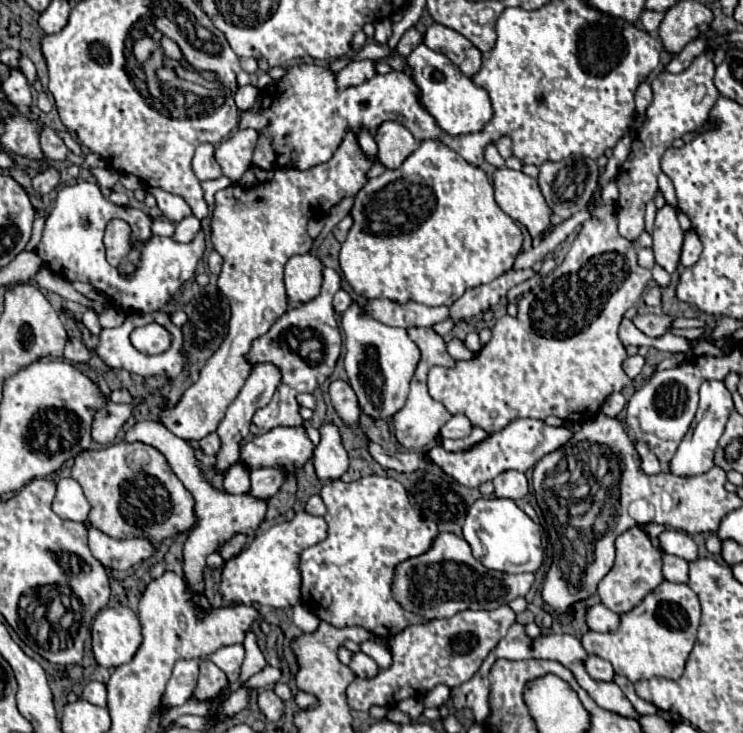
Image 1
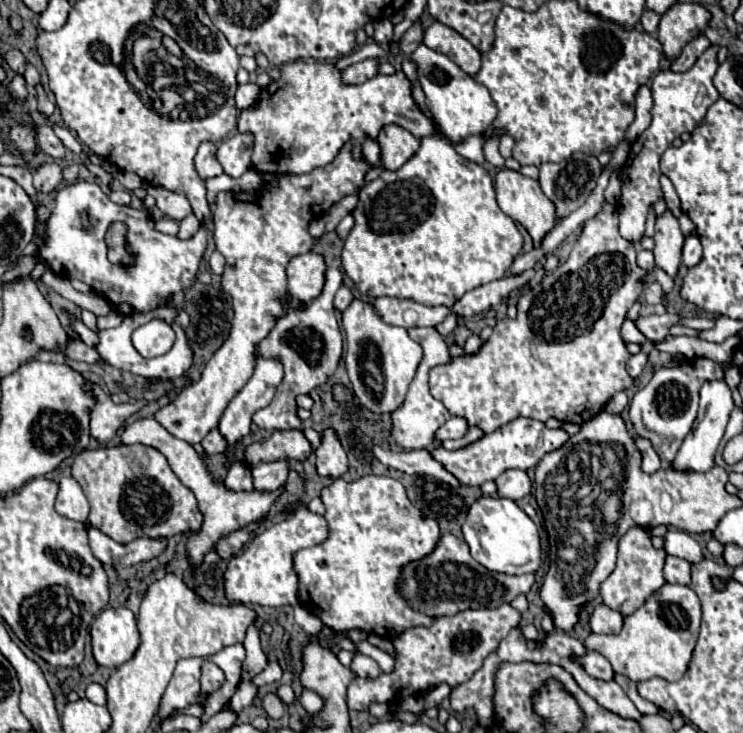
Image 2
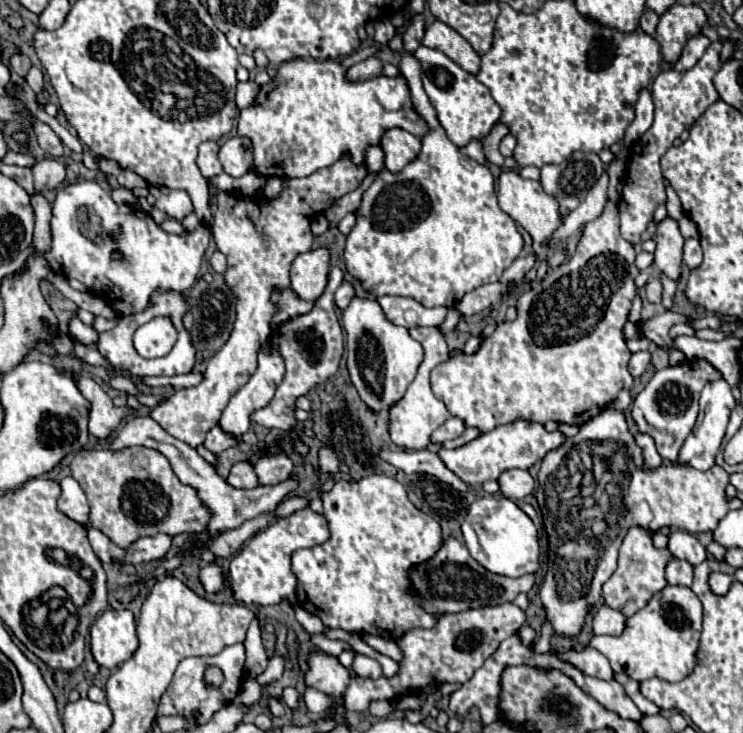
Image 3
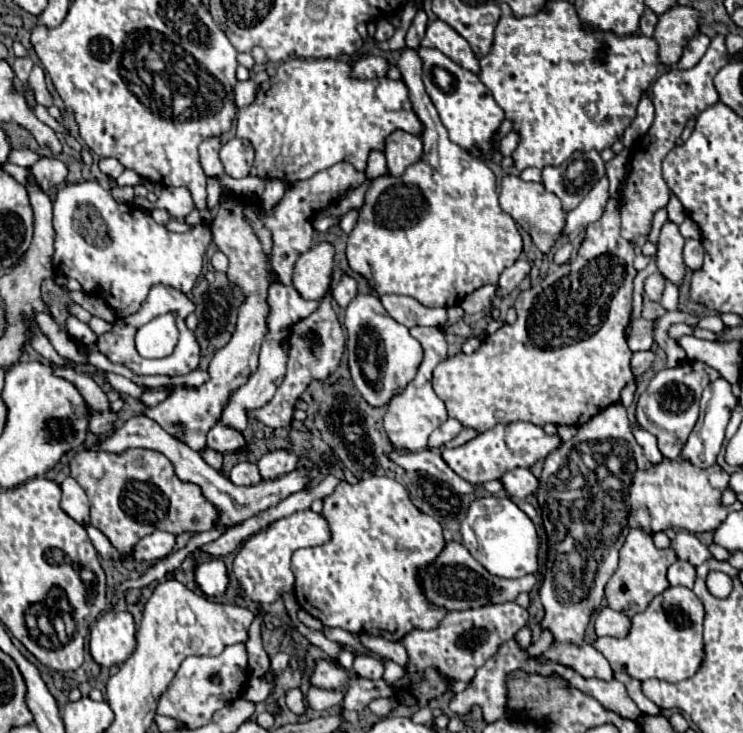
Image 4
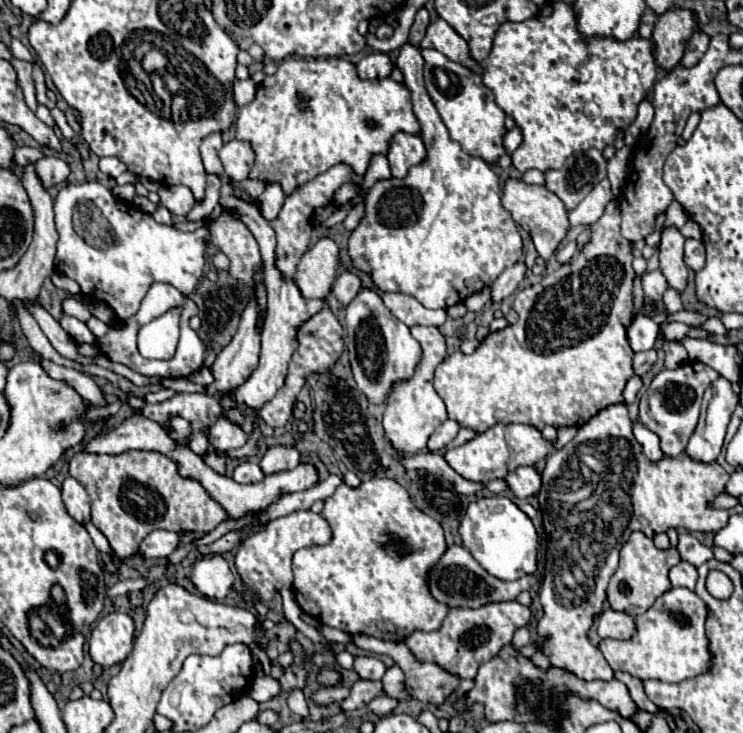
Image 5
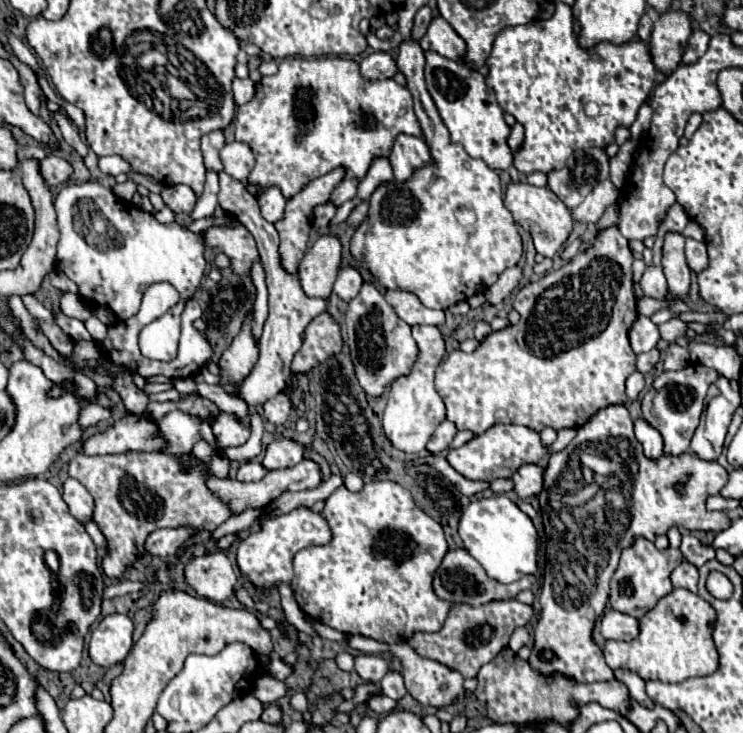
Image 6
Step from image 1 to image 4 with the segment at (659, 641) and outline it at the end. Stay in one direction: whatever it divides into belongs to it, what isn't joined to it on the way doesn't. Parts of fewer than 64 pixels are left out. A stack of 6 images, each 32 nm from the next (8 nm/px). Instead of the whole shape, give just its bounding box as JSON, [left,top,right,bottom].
[594,586,704,682]

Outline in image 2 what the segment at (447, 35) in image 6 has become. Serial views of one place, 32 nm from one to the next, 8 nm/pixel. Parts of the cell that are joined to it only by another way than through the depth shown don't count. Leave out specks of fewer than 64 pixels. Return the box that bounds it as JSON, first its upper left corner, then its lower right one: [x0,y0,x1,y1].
[424,22,480,76]

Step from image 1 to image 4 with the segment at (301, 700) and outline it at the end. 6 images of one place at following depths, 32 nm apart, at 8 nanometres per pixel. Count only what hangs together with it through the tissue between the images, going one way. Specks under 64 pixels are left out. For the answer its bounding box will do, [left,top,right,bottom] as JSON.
[305,687,345,711]

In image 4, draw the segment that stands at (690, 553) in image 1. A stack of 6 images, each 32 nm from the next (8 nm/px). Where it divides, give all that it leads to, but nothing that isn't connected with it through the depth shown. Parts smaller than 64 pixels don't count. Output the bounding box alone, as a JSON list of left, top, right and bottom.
[670,530,712,566]

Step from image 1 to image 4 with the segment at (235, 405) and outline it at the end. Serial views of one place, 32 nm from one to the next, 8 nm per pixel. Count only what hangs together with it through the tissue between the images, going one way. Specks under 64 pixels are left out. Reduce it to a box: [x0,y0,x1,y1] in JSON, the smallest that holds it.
[222,272,320,430]

